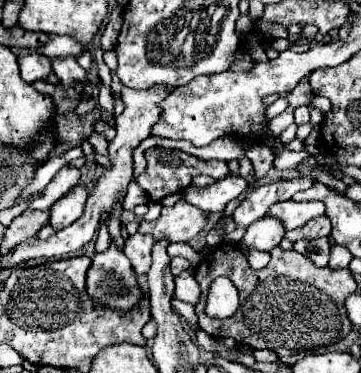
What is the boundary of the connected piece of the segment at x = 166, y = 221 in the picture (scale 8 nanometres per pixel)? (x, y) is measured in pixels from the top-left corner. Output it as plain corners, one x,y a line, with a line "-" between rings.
182,193
182,199
176,203
176,205
172,205
172,207
162,207
162,213
160,213
160,217
156,219
156,221
142,221
140,223
140,231
142,233
150,233
154,239
164,239
164,237
168,237
170,241
190,241
190,239
194,239
202,229
204,229
204,225
206,225
206,211
202,211
202,209
198,209
198,207
194,207
194,205
190,205
186,199
184,199
184,193

